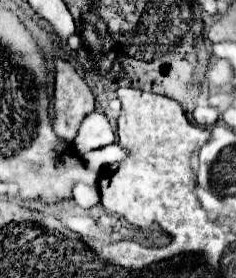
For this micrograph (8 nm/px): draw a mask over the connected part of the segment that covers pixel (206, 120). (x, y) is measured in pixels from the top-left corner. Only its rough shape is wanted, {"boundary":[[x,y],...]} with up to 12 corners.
{"boundary":[[201,104],[193,110],[199,126],[211,128],[219,110]]}

